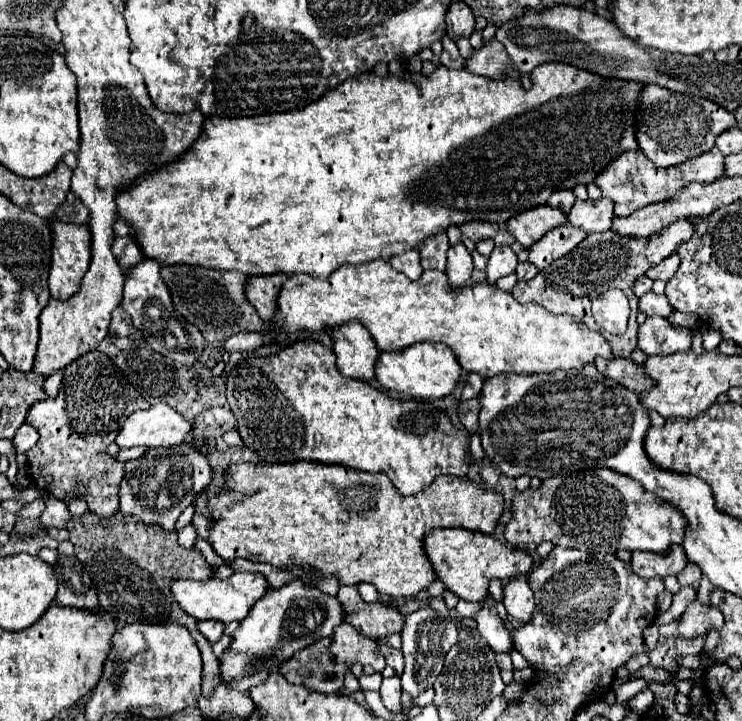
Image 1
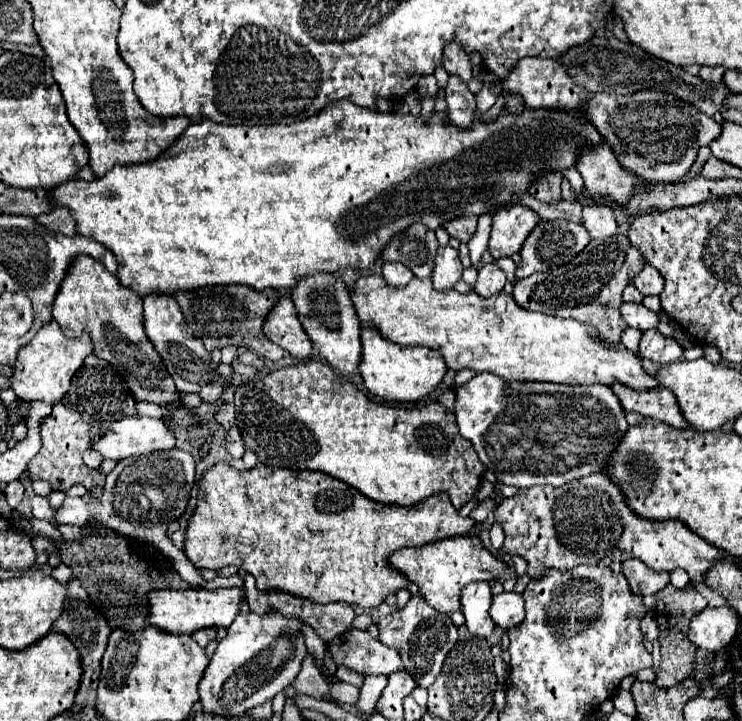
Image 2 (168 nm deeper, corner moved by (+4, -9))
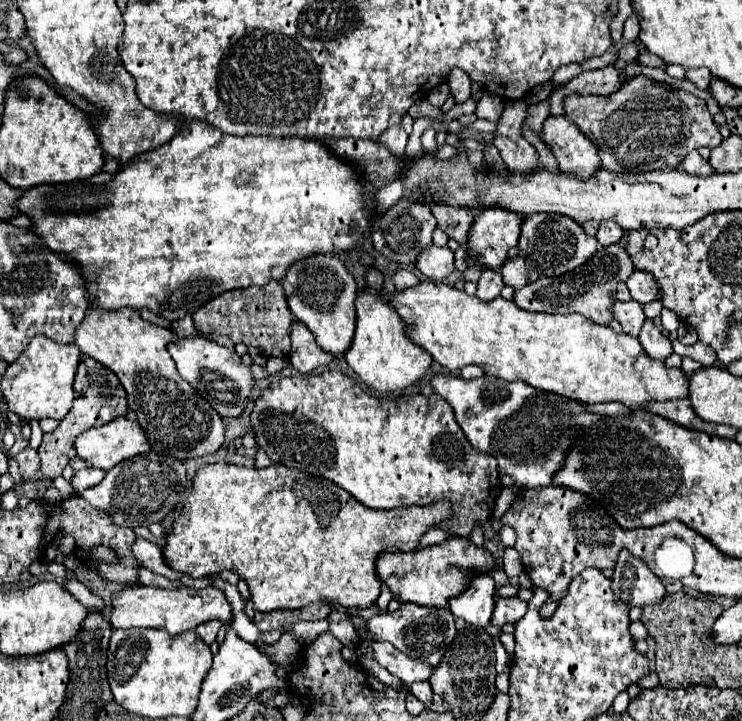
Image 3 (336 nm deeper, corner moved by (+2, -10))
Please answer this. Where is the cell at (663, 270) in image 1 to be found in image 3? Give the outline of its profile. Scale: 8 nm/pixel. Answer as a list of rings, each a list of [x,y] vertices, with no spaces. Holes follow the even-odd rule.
[[[634,270],[626,282],[628,290],[630,290],[630,296],[632,300],[640,302],[640,304],[648,304],[648,302],[654,302],[656,300],[656,280],[650,272],[644,272],[644,270]]]

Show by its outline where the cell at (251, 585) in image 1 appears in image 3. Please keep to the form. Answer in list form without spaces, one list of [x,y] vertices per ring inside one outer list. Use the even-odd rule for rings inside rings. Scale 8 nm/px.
[[[134,584],[124,588],[120,594],[114,594],[114,610],[112,610],[112,618],[110,624],[112,628],[164,628],[170,634],[180,634],[186,630],[194,630],[196,626],[200,626],[202,622],[208,620],[222,620],[224,624],[230,622],[232,618],[232,608],[224,596],[222,590],[208,586],[204,590],[196,590],[196,588],[180,588],[180,590],[162,590],[162,588],[150,588],[144,584]]]

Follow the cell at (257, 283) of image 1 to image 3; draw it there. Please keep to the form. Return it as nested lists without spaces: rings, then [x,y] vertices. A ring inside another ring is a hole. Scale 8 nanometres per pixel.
[[[296,322],[292,326],[292,332],[290,332],[290,338],[292,338],[292,352],[290,352],[290,362],[292,366],[302,372],[302,374],[308,374],[312,372],[314,368],[318,366],[326,366],[330,362],[336,360],[334,354],[322,350],[316,340],[314,340],[314,334],[302,324],[302,322]]]

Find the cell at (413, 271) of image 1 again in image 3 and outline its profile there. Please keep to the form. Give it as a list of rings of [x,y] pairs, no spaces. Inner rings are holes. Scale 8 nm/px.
[[[396,270],[396,274],[394,274],[394,284],[396,284],[396,290],[406,290],[406,288],[410,288],[410,286],[416,286],[416,284],[420,284],[420,280],[418,280],[418,276],[416,274],[412,274],[412,272],[408,272],[408,270]]]

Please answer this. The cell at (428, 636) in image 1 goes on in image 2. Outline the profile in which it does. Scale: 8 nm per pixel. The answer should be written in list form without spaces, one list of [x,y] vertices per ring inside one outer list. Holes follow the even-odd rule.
[[[412,595],[412,599],[404,609],[398,609],[382,617],[378,621],[378,627],[380,627],[380,641],[388,647],[394,647],[400,653],[404,669],[412,673],[418,687],[430,687],[432,681],[436,681],[444,665],[444,657],[458,641],[458,631],[450,615],[436,611],[418,595]]]

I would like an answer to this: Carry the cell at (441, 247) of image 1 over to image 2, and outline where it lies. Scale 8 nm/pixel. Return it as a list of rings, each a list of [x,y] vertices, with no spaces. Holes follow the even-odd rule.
[[[412,225],[412,229],[406,229],[400,237],[394,237],[392,245],[384,249],[384,261],[400,261],[408,265],[418,279],[426,279],[434,271],[436,251],[438,241],[434,231]]]

